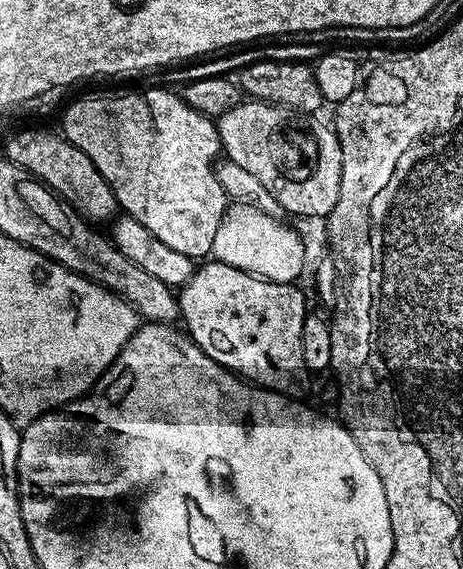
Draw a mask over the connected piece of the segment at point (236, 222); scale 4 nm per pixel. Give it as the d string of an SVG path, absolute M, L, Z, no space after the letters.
M232 203L223 213L221 226L217 226L217 238L213 238L211 256L223 264L233 266L242 272L259 276L262 280L272 280L278 284L294 284L300 278L303 267L307 264L307 248L303 240L291 228L286 228L283 220L275 220L261 210L253 210L253 206Z

